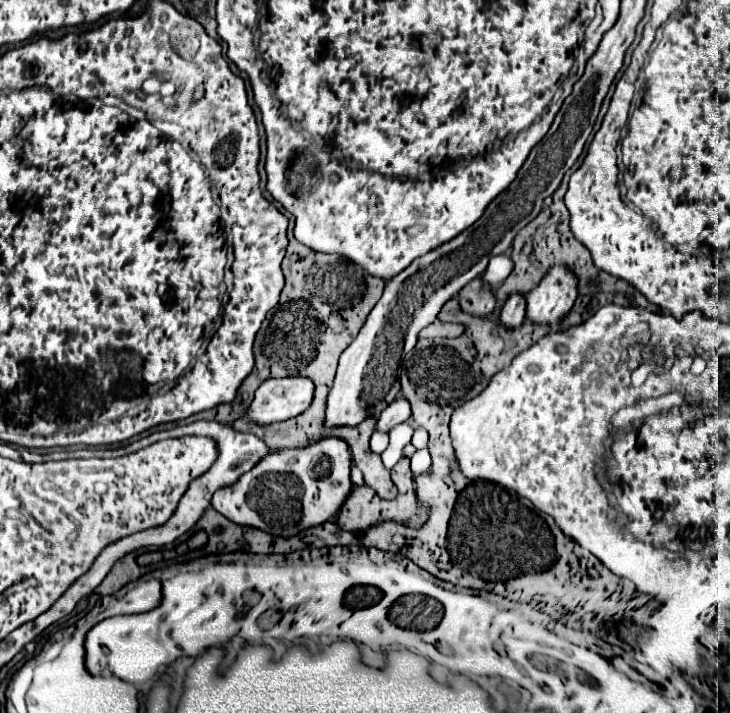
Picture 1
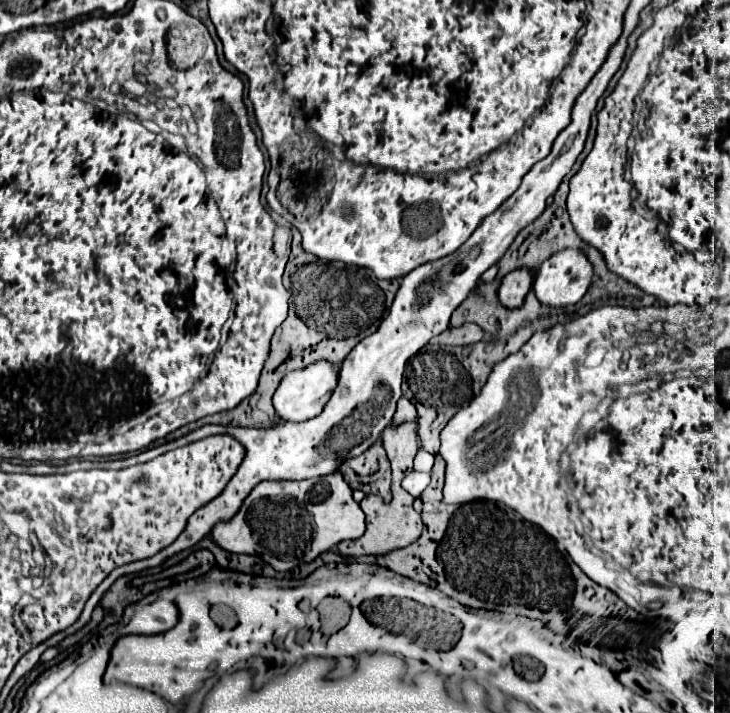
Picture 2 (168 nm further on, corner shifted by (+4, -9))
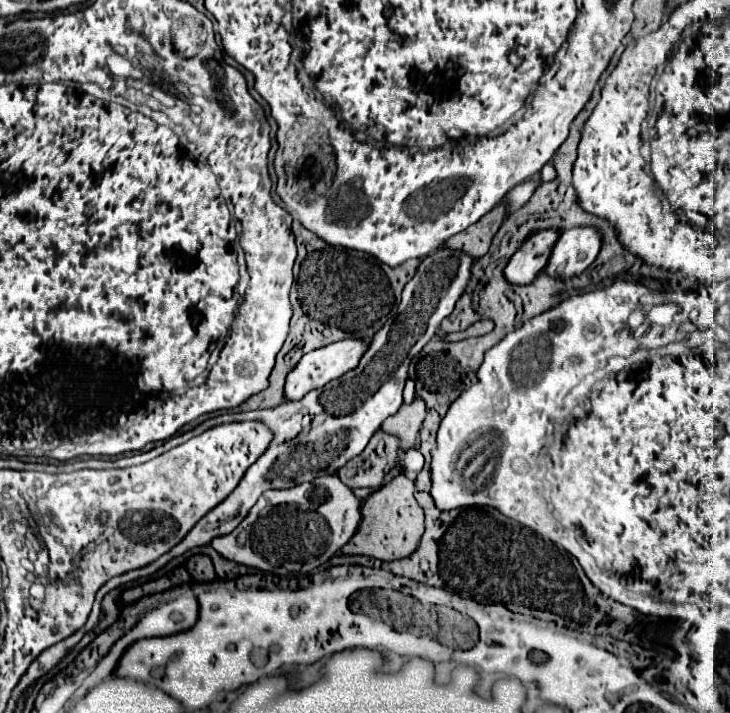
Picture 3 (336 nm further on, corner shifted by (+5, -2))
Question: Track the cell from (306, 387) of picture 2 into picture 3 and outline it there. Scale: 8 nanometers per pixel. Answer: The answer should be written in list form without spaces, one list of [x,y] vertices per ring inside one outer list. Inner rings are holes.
[[[344,339],[344,341],[336,341],[336,343],[330,343],[326,347],[320,347],[320,349],[314,349],[310,353],[306,353],[300,359],[300,363],[288,373],[286,383],[284,383],[284,397],[288,401],[302,399],[308,391],[324,387],[326,383],[342,377],[346,371],[350,371],[350,369],[354,369],[358,365],[364,351],[366,351],[366,343],[362,343],[358,339]]]

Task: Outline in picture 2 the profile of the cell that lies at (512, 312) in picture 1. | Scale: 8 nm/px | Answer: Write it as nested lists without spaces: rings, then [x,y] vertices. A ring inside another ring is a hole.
[[[519,268],[513,270],[509,274],[505,274],[501,278],[501,286],[499,286],[499,300],[503,306],[509,308],[519,308],[527,296],[527,292],[533,286],[533,270],[529,268]]]

